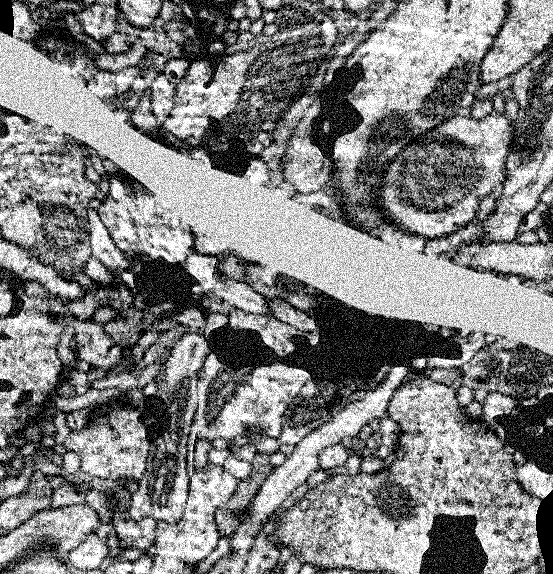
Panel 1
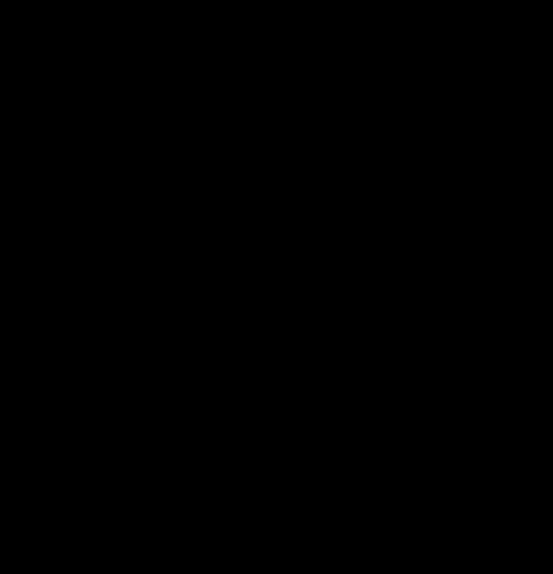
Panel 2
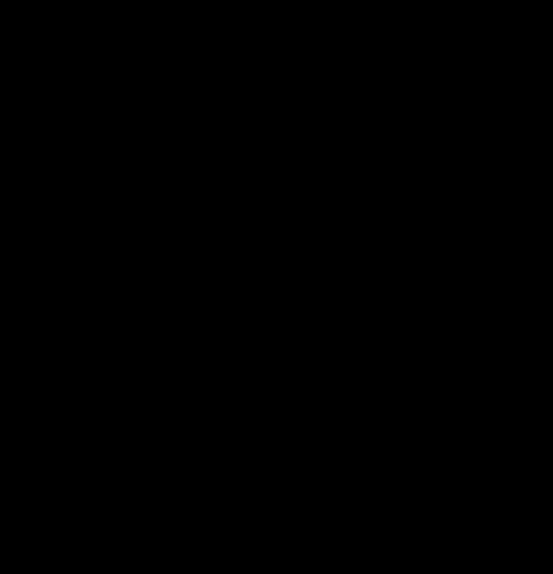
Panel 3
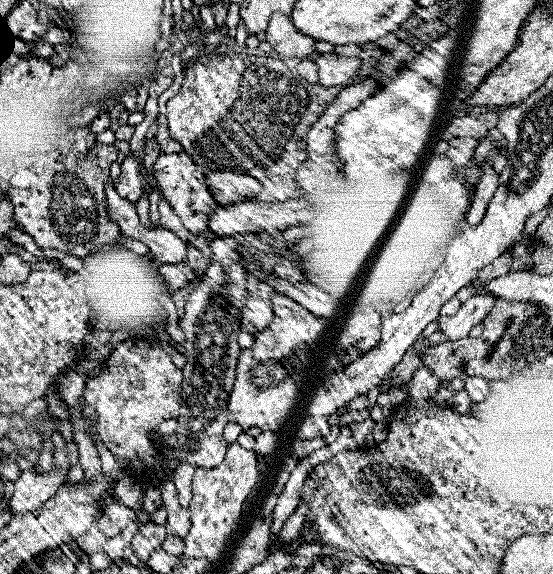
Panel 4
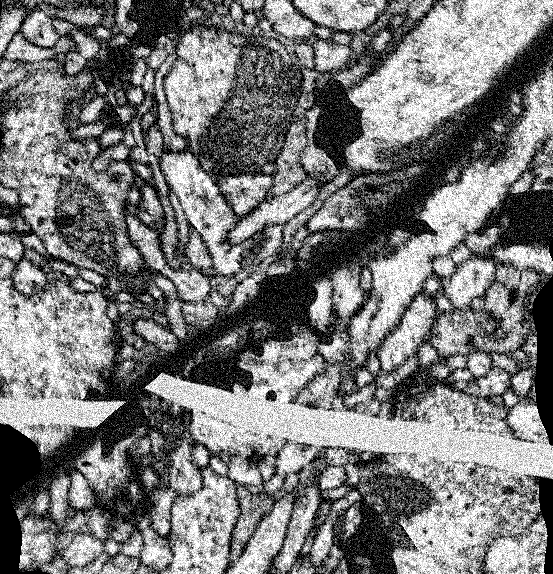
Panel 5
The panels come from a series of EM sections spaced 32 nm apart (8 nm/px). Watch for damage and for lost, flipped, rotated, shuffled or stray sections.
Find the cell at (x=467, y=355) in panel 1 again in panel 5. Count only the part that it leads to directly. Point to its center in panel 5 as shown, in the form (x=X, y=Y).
(x=473, y=279)

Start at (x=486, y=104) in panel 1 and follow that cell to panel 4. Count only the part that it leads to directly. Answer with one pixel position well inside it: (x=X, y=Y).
(x=462, y=149)

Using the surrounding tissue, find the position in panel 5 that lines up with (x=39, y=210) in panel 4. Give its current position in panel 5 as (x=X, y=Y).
(x=45, y=211)

